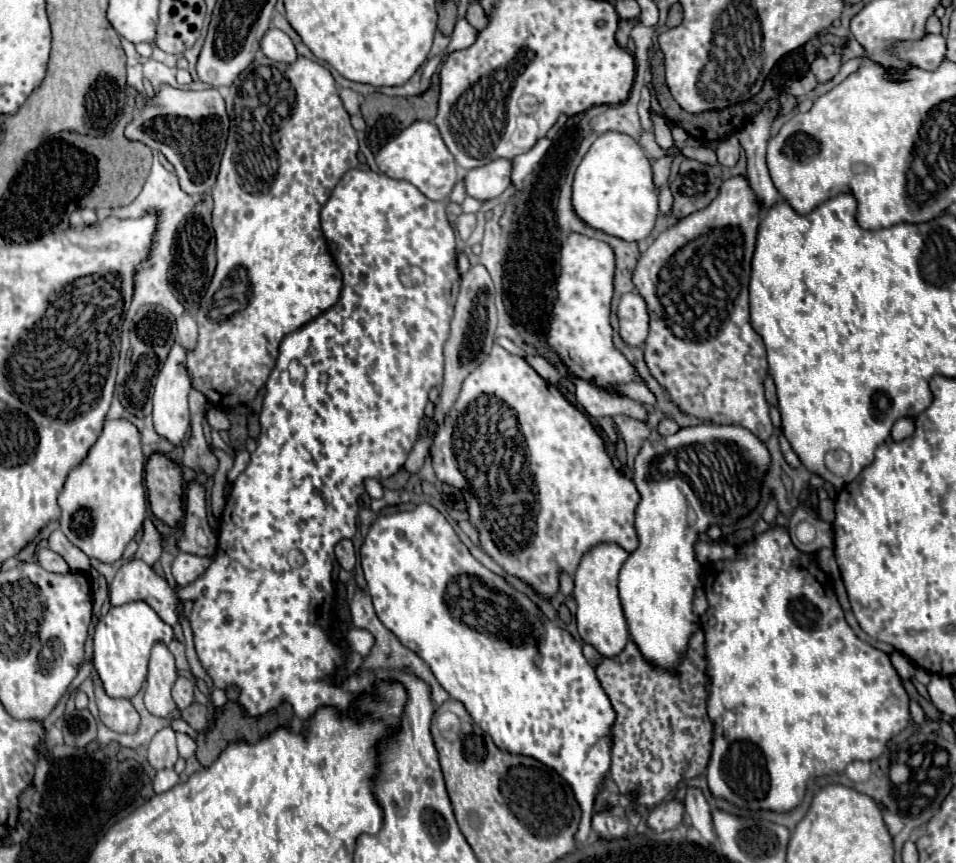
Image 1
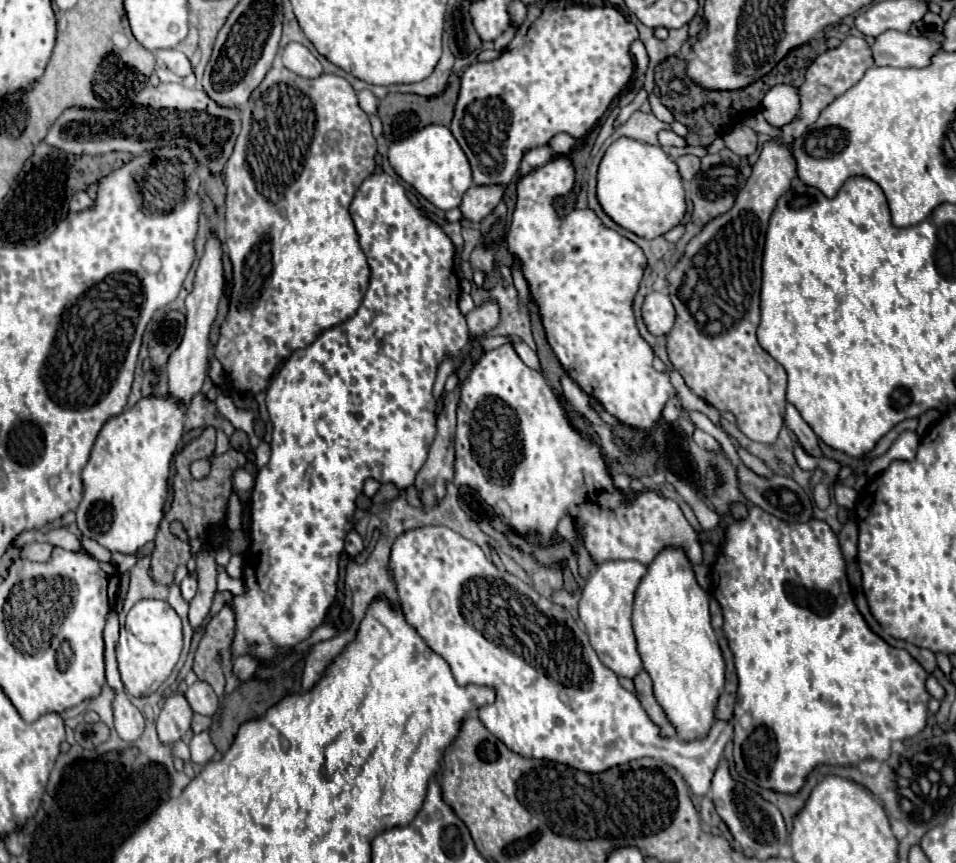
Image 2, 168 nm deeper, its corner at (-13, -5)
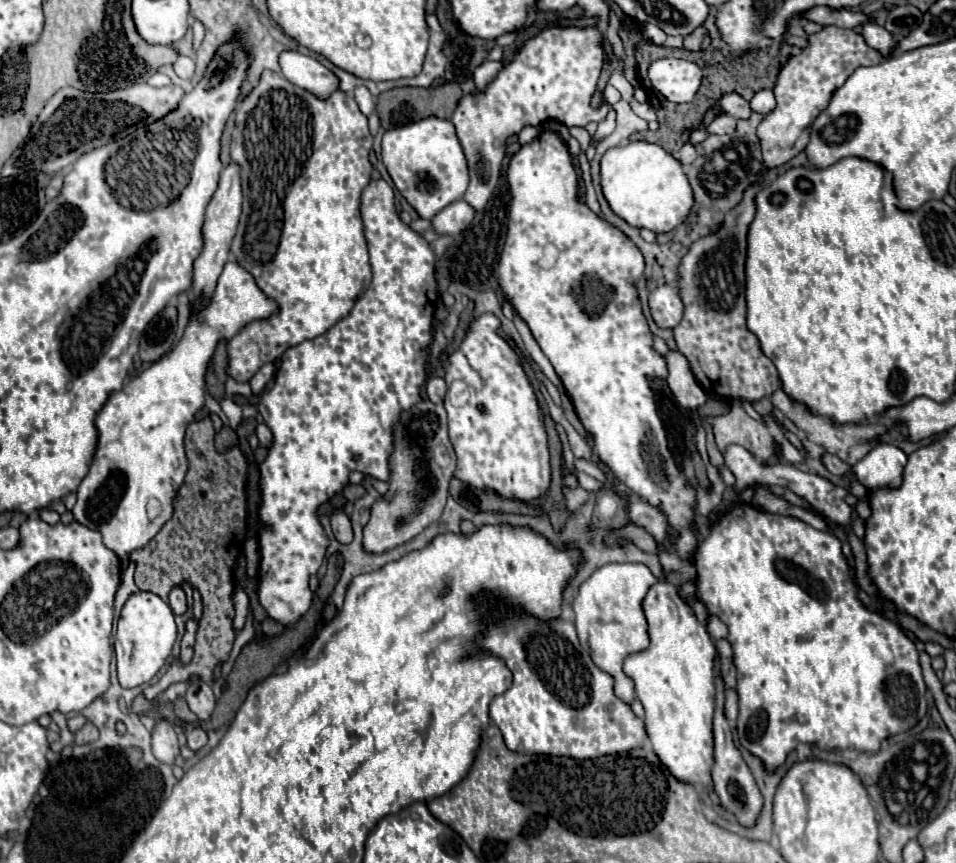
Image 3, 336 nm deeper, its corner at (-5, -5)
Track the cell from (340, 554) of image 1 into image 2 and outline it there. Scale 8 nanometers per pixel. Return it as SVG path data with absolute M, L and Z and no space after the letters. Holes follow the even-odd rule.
M350 530L350 532L348 532L344 550L346 550L350 556L356 556L358 552L362 552L362 550L364 550L364 546L362 546L362 538L360 538L360 534L358 534L356 530Z

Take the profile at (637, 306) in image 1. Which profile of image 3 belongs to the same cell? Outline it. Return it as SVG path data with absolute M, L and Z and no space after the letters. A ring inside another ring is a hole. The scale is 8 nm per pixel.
M660 286L650 292L648 298L650 314L660 328L674 328L682 320L682 300L676 286Z

